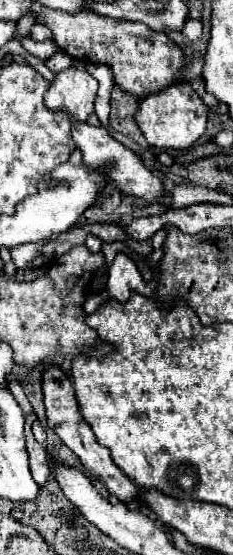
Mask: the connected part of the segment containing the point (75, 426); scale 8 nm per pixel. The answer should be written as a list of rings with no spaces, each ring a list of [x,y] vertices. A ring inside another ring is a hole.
[[[45,365],[45,371],[41,375],[41,383],[43,383],[43,401],[45,401],[45,409],[47,409],[47,427],[53,429],[59,439],[79,457],[79,461],[83,463],[83,467],[95,477],[99,479],[109,493],[117,495],[121,501],[125,503],[137,503],[139,505],[139,499],[135,497],[137,495],[137,485],[131,483],[131,479],[113,463],[111,455],[109,455],[109,449],[99,445],[91,427],[85,423],[85,419],[81,417],[81,411],[79,411],[79,405],[75,401],[75,391],[73,391],[73,385],[69,381],[69,377],[63,373],[63,369],[59,365]]]

